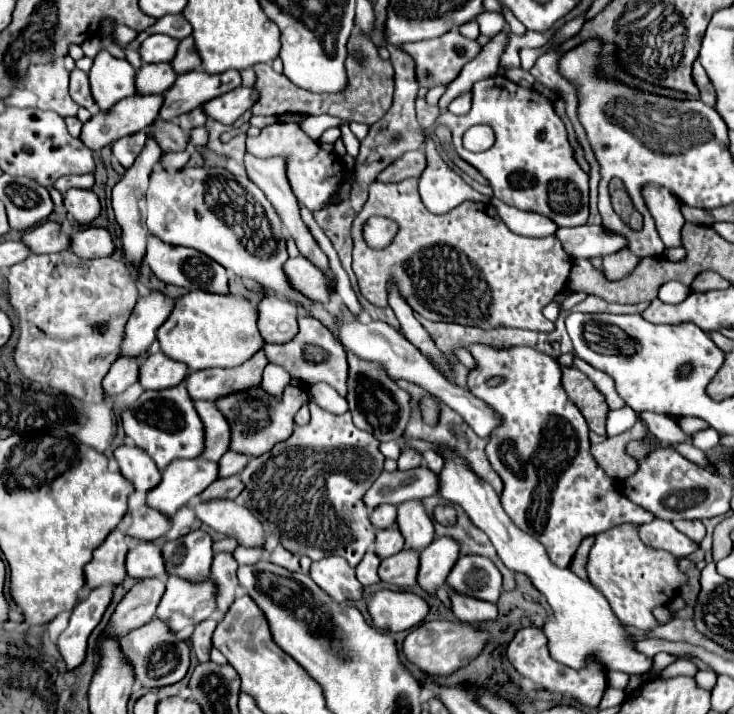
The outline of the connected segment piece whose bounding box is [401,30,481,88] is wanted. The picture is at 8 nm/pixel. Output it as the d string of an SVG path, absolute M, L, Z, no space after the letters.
M449 30L439 38L403 44L401 50L405 54L409 54L415 62L417 84L423 88L435 88L435 86L447 86L449 82L453 82L453 78L457 78L461 68L481 52L481 46L477 40L469 40L463 34L459 34L457 30Z

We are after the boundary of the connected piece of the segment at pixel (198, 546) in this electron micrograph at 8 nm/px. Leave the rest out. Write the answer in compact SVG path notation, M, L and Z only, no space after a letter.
M203 530L189 532L175 542L165 542L161 552L169 576L179 576L187 582L203 582L209 576L213 550L211 536Z

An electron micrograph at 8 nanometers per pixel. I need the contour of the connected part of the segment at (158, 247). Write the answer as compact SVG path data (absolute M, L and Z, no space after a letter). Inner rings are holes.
M149 236L147 240L147 254L145 262L153 270L153 274L163 280L165 284L181 286L187 290L205 290L213 294L229 294L229 280L225 274L225 268L221 268L217 262L213 262L209 256L201 254L199 250L189 250L183 246L163 246L159 238Z

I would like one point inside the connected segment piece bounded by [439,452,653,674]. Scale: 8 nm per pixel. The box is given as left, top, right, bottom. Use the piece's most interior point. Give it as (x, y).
(582, 624)

